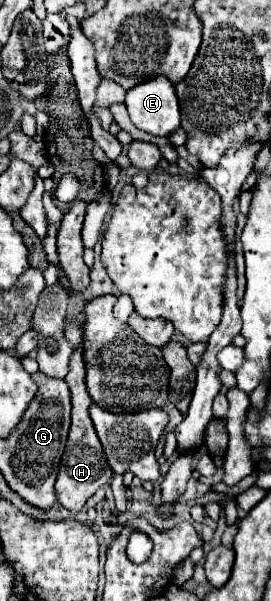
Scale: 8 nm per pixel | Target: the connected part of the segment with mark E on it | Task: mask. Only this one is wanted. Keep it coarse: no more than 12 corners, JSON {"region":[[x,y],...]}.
{"region":[[155,77],[127,91],[133,125],[167,137],[181,124],[175,87]]}

